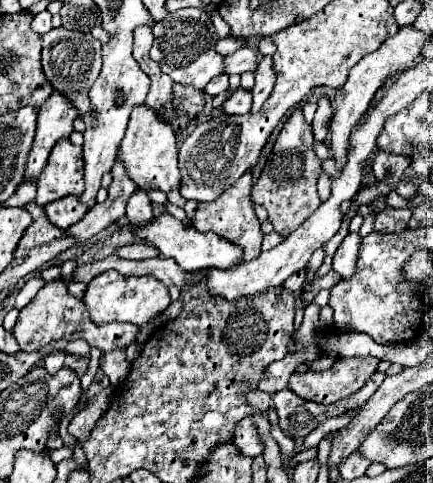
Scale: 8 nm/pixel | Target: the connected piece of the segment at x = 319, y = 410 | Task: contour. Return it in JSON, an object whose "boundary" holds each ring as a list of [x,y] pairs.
{"boundary":[[[374,372],[372,378],[364,384],[364,388],[340,402],[334,404],[316,404],[304,398],[298,398],[292,390],[280,390],[278,394],[272,396],[276,414],[280,418],[280,428],[286,436],[290,438],[304,438],[308,436],[320,422],[324,422],[326,418],[332,416],[340,416],[344,412],[348,412],[350,408],[360,408],[382,384],[382,380],[386,378],[384,372]]]}

